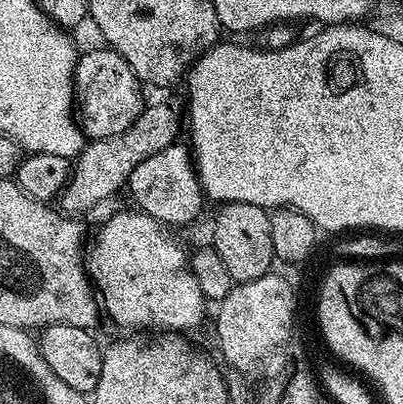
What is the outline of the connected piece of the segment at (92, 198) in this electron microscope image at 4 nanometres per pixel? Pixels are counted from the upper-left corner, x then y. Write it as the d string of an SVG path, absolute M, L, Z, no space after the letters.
M155 102L144 105L143 111L117 136L97 138L88 141L78 158L74 159L71 177L61 195L62 209L71 216L83 216L86 210L102 204L111 198L119 189L126 187L131 180L133 168L141 160L149 160L156 152L165 152L165 148L176 145L181 130L181 110L167 102Z

